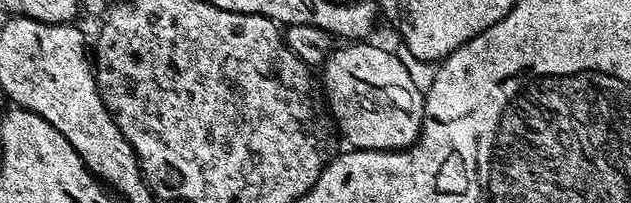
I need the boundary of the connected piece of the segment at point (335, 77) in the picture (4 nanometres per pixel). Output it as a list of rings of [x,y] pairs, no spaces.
[[[366,40],[353,44],[342,44],[331,53],[321,67],[320,82],[324,87],[324,101],[334,119],[337,133],[350,141],[355,150],[405,150],[418,139],[424,116],[426,99],[420,88],[412,84],[408,71],[398,58],[397,53],[385,50],[382,46],[369,46]]]

